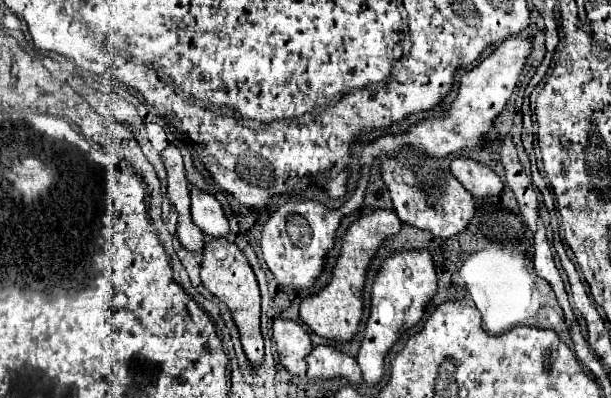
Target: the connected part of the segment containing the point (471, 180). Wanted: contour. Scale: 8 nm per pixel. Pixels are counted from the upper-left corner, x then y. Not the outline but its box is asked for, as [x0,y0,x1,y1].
[451,157,503,197]

